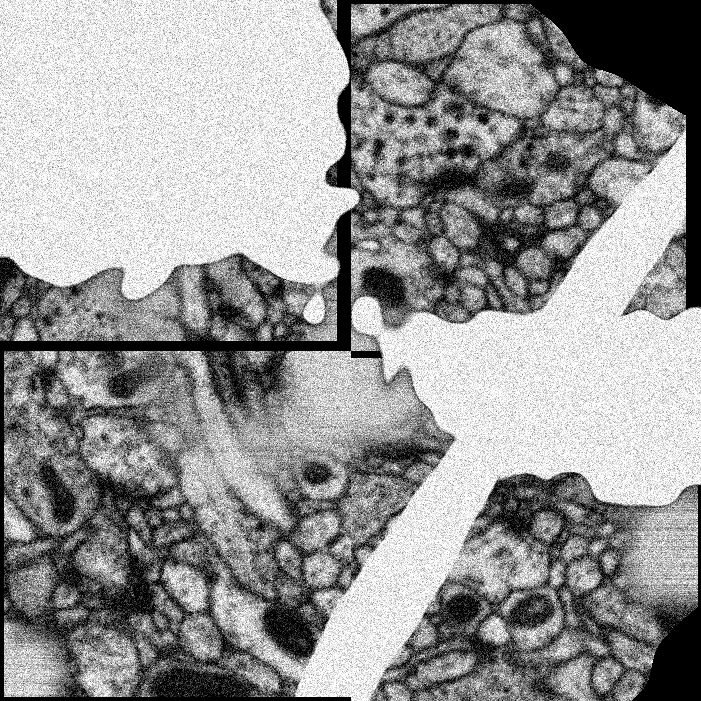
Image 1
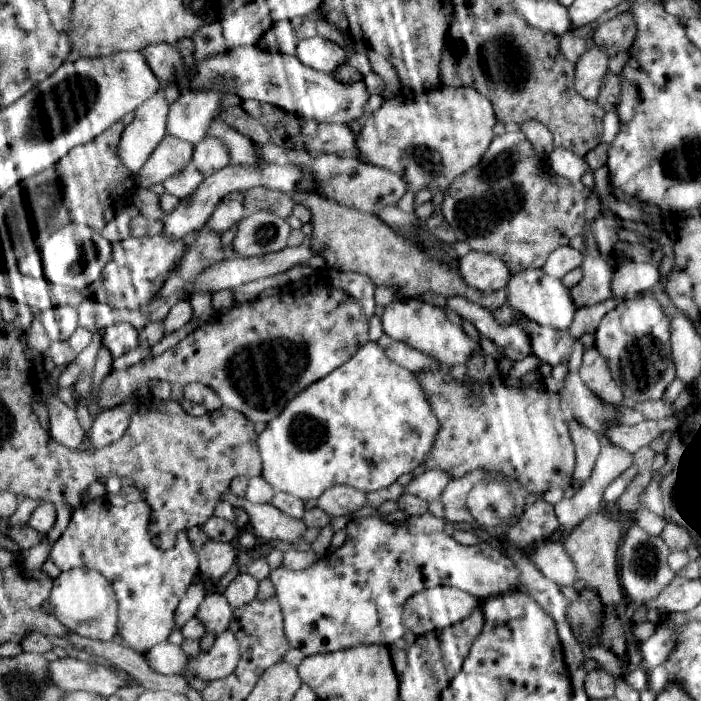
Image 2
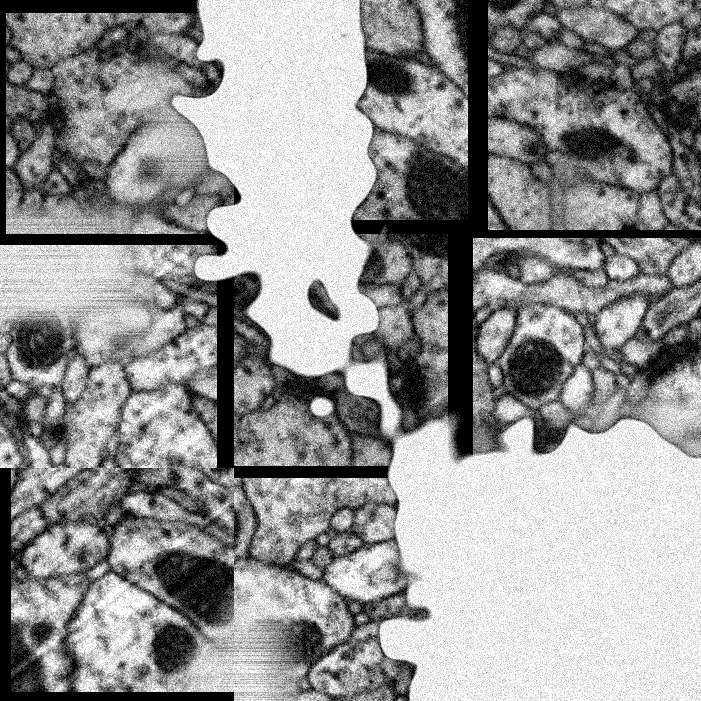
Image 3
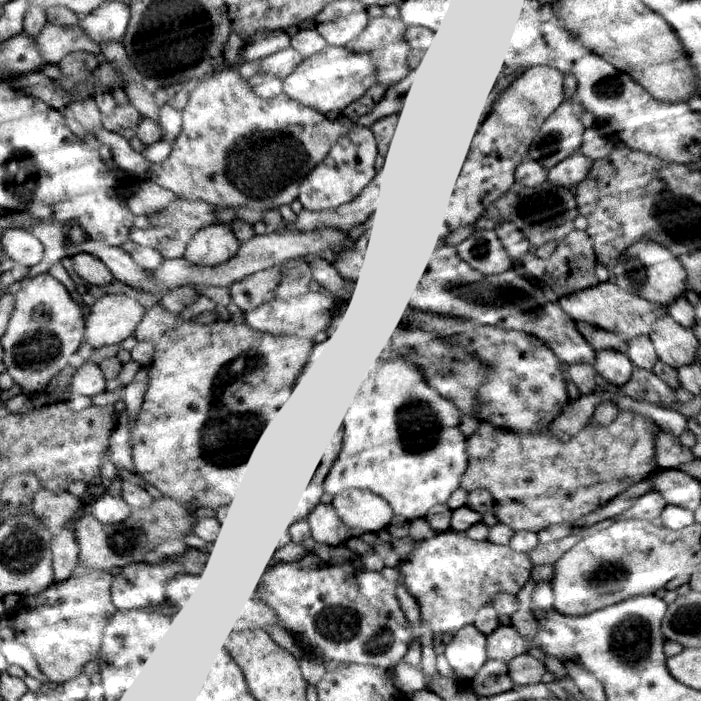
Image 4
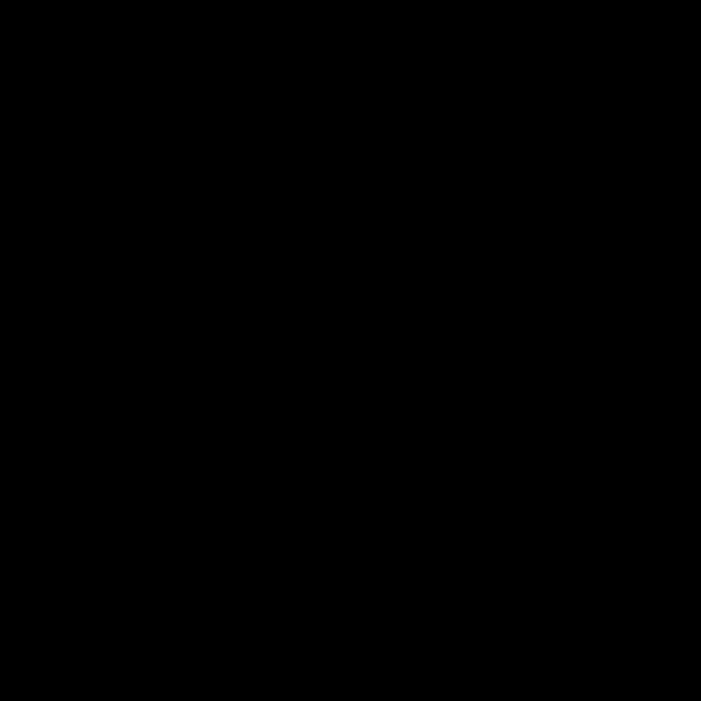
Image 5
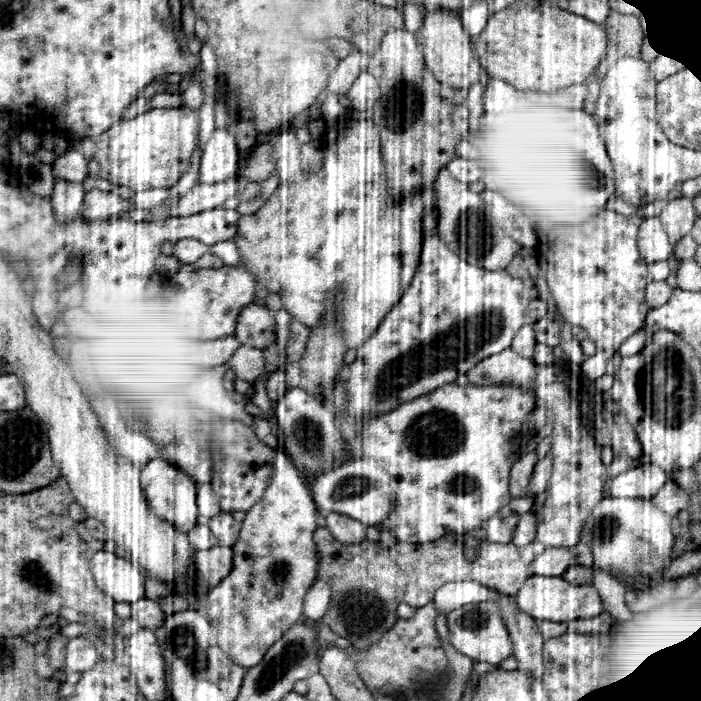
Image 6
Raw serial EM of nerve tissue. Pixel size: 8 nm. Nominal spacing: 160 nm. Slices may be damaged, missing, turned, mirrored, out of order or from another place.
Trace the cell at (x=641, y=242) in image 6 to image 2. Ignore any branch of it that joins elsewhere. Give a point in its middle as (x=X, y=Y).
(x=223, y=659)

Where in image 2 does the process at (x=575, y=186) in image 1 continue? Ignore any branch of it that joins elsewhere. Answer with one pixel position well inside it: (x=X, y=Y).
(x=259, y=624)

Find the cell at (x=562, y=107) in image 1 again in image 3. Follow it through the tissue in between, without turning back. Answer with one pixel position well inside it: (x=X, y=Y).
(x=680, y=211)

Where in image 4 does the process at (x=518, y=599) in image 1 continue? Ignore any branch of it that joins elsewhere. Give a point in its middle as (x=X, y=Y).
(x=644, y=269)

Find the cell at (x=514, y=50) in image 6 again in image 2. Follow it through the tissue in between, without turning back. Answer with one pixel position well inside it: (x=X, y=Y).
(x=434, y=659)

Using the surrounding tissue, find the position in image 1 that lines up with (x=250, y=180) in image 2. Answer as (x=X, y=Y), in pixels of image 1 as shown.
(x=304, y=525)

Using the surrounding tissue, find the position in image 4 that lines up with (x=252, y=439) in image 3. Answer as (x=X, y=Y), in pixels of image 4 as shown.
(x=533, y=453)

